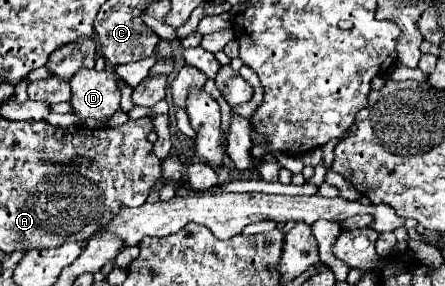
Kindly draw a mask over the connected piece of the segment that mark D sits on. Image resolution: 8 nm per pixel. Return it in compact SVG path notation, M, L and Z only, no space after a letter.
M80 69L70 79L72 113L80 119L110 119L120 109L116 71Z

